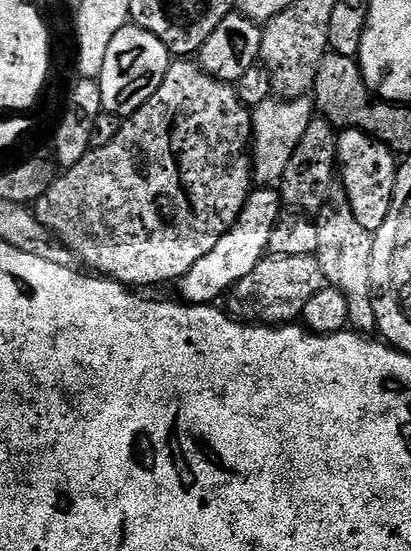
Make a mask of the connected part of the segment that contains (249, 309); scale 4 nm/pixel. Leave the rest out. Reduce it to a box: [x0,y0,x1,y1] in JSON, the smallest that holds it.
[225,255,325,327]

